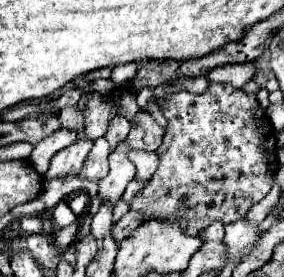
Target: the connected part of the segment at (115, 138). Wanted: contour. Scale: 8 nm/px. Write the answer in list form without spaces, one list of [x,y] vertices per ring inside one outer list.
[[[116,115],[116,117],[110,121],[110,127],[108,127],[108,131],[106,131],[104,137],[108,139],[110,147],[116,147],[116,143],[120,143],[120,139],[126,139],[128,131],[130,131],[128,119],[122,117],[122,115]]]

